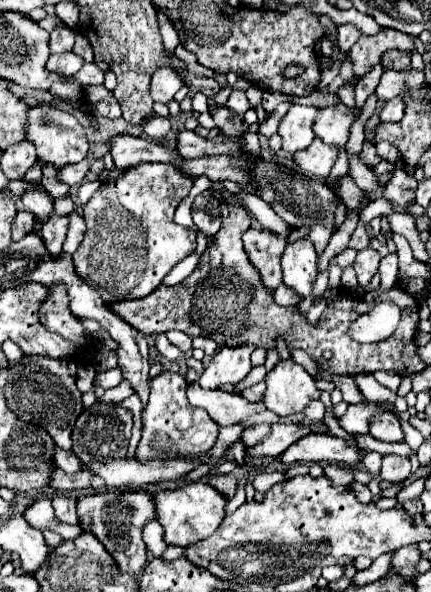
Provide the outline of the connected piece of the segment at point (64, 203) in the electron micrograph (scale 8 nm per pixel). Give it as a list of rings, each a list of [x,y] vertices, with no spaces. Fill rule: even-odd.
[[[68,194],[66,198],[55,198],[54,209],[52,213],[43,221],[35,225],[35,229],[40,231],[42,225],[44,225],[52,216],[57,215],[67,215],[74,210],[74,204],[72,202],[71,196]]]

